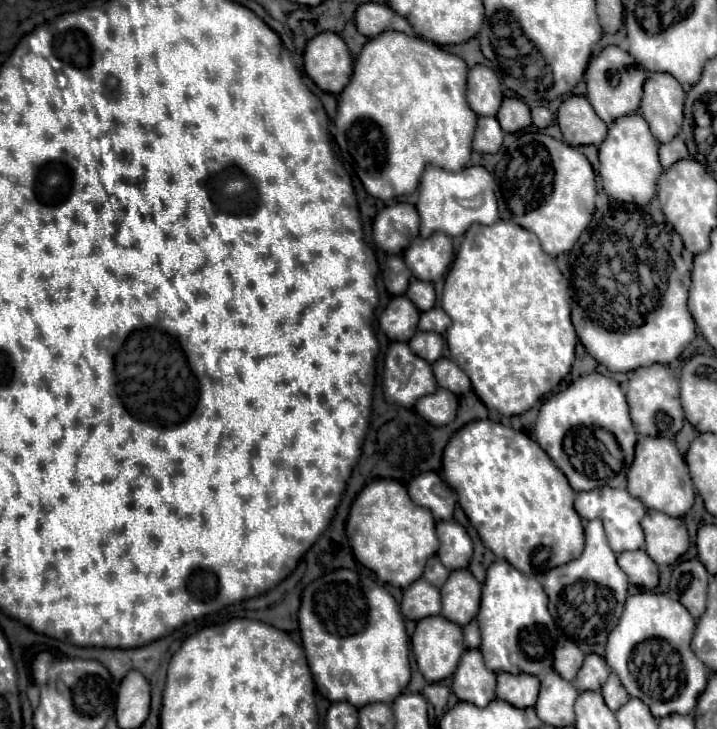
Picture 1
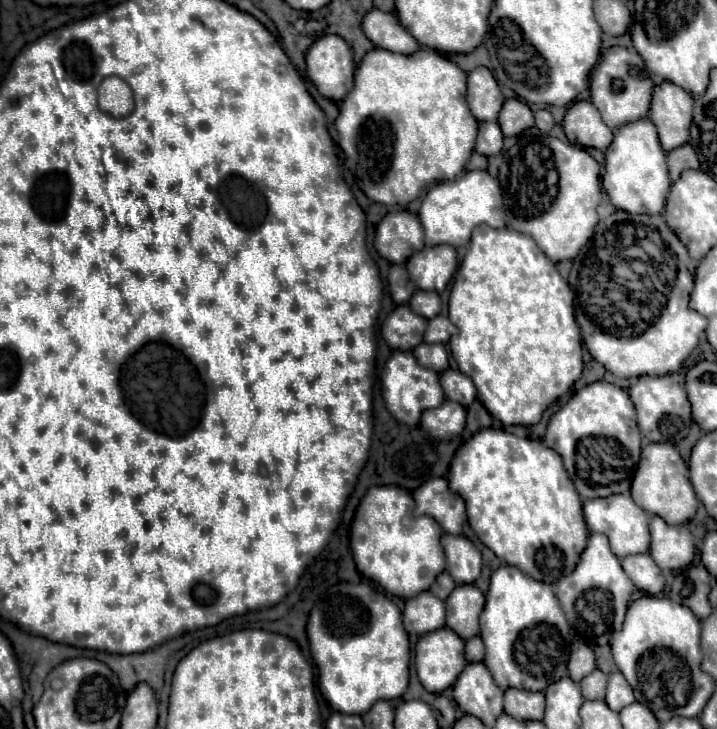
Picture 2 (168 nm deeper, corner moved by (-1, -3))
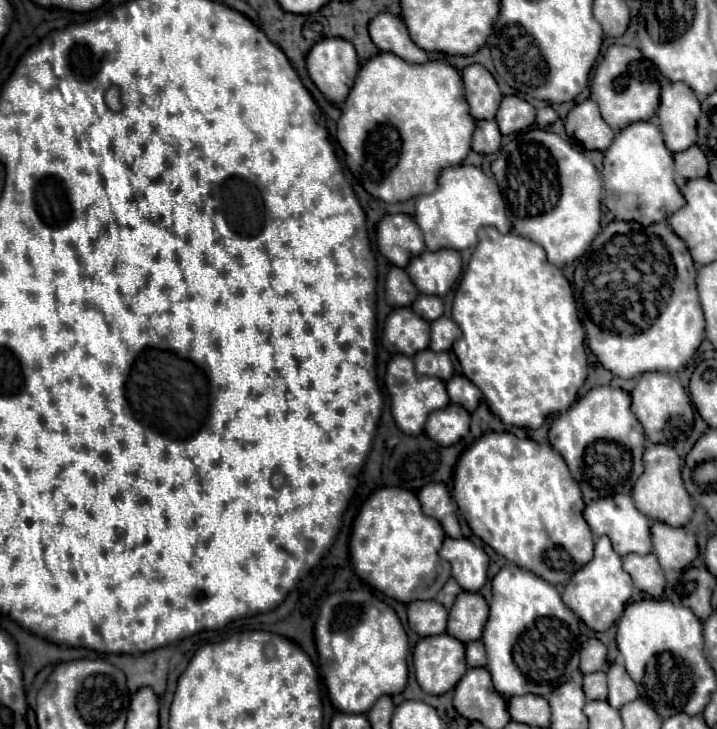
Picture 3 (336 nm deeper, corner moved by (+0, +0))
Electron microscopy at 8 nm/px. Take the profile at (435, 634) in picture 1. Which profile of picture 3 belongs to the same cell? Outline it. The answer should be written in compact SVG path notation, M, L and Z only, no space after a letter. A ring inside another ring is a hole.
M449 633L439 637L423 637L413 651L413 667L417 683L425 693L441 695L453 689L467 671L465 645Z

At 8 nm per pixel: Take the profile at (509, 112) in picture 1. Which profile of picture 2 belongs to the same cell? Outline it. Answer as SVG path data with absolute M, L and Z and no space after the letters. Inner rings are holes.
M510 98L504 102L504 108L500 110L498 124L500 124L504 136L516 136L534 126L534 116L526 102L522 102L518 98Z

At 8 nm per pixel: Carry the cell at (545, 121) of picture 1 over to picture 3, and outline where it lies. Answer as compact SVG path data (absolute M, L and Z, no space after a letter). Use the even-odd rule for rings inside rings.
M549 105L537 111L537 127L541 127L541 129L547 129L549 125L553 125L555 119L557 119L557 113Z

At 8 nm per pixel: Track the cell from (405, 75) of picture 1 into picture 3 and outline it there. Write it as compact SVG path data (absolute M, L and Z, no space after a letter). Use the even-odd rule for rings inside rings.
M377 53L357 73L351 95L341 107L337 121L337 141L345 151L351 173L361 181L365 191L385 203L399 203L419 193L431 193L435 189L435 177L439 169L447 165L459 165L471 151L471 137L475 131L475 119L469 115L467 101L463 97L463 79L459 71L445 61L409 63L395 53Z

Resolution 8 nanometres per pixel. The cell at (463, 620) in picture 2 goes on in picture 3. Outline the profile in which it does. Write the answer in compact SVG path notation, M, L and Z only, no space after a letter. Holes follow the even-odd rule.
M461 591L449 611L447 633L451 633L463 643L481 639L487 613L489 613L489 605L479 593Z

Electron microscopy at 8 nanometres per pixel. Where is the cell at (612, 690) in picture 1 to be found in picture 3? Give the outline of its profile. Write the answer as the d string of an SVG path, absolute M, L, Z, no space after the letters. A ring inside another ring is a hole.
M613 663L607 671L607 681L609 681L609 697L607 703L613 709L621 709L629 701L635 701L639 697L639 689L635 681L631 681L631 675L625 671L623 665Z

